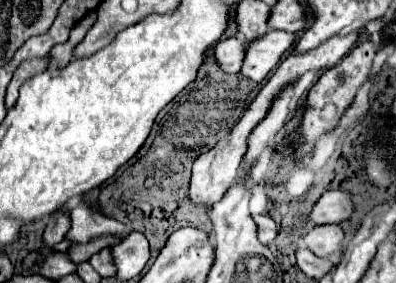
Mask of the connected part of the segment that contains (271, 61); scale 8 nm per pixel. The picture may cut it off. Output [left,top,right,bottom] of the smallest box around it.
[241,31,297,83]

